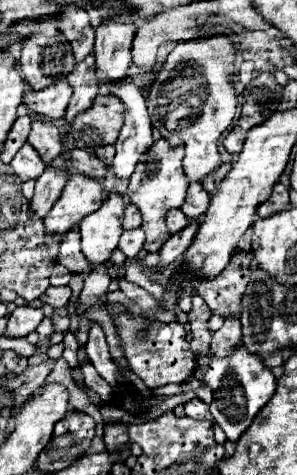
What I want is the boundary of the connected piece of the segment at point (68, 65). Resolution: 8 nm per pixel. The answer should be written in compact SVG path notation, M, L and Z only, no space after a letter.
M46 20L36 22L34 30L40 30L40 32L30 34L30 38L22 42L20 72L22 72L22 78L28 82L28 86L32 90L42 90L42 88L54 84L58 78L68 76L76 62L74 62L74 56L72 56L72 46L68 44L68 40L64 38L64 34L60 30L56 30Z

